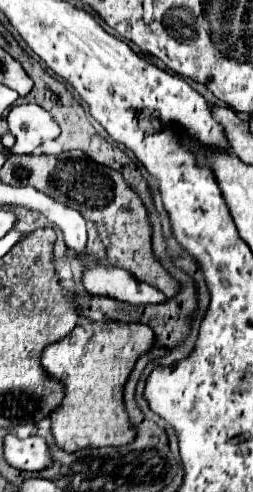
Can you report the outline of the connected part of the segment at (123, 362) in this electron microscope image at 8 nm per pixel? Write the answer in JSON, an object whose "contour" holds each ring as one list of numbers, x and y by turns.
{"contour":[[83,322,77,324,65,338,49,344,41,354,41,366,45,368,51,380,57,380,65,388,61,404,49,414,51,432,55,444,65,452,75,452,81,448,99,448,99,446,123,446,133,440,133,432,123,408,123,386,127,376,133,370,135,360,147,352,153,344,153,330,139,322]]}

